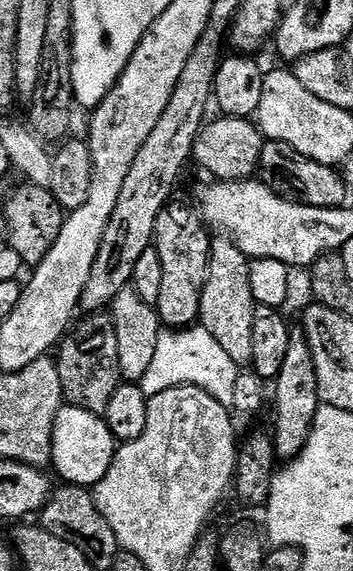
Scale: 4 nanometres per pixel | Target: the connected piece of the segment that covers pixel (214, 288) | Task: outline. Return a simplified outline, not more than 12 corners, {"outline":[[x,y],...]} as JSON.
{"outline":[[211,243],[199,325],[239,368],[252,365],[250,260]]}

